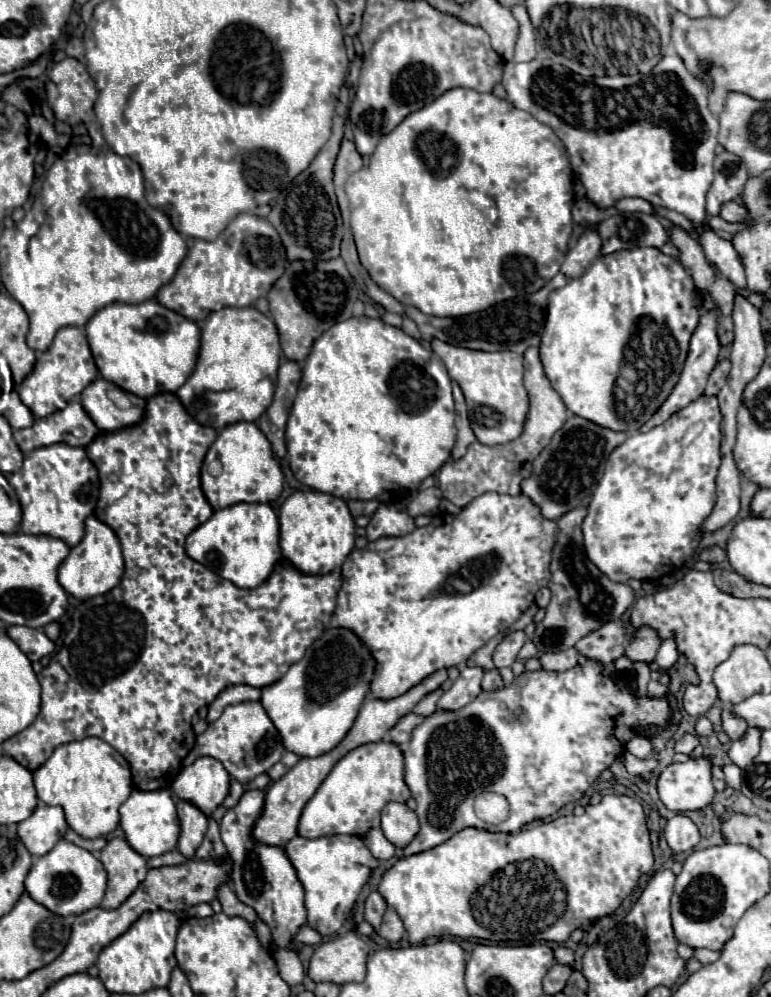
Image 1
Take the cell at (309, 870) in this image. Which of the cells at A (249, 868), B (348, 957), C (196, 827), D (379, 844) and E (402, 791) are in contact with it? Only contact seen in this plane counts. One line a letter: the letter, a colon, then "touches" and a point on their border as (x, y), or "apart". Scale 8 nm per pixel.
A: touches (300, 882)
B: touches (334, 935)
C: apart
D: touches (370, 850)
E: touches (329, 835)

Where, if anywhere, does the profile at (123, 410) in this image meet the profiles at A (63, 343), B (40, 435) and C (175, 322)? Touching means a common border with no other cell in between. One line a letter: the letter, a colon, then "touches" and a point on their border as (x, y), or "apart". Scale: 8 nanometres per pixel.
A: touches (86, 386)
B: touches (91, 419)
C: touches (118, 386)

